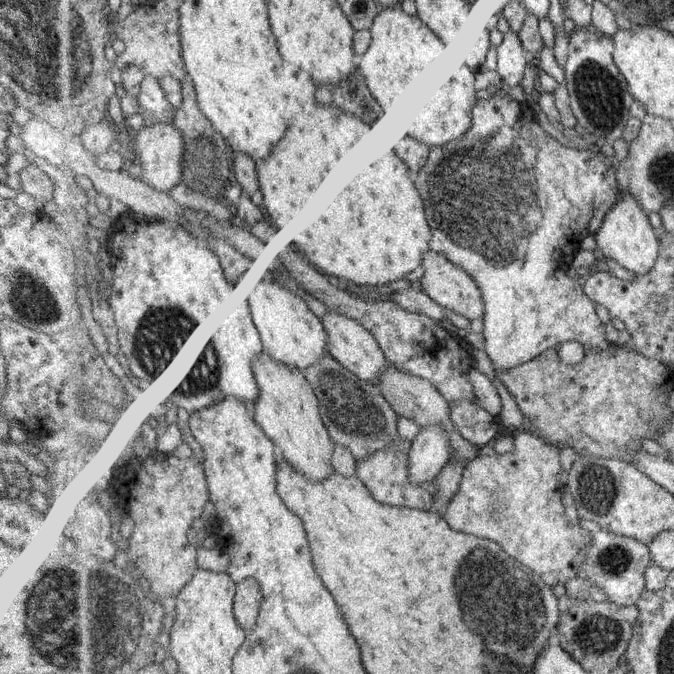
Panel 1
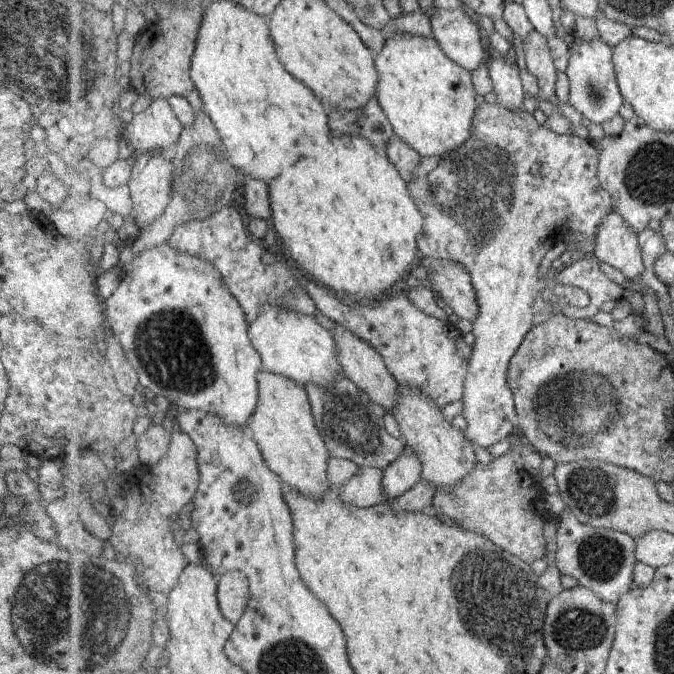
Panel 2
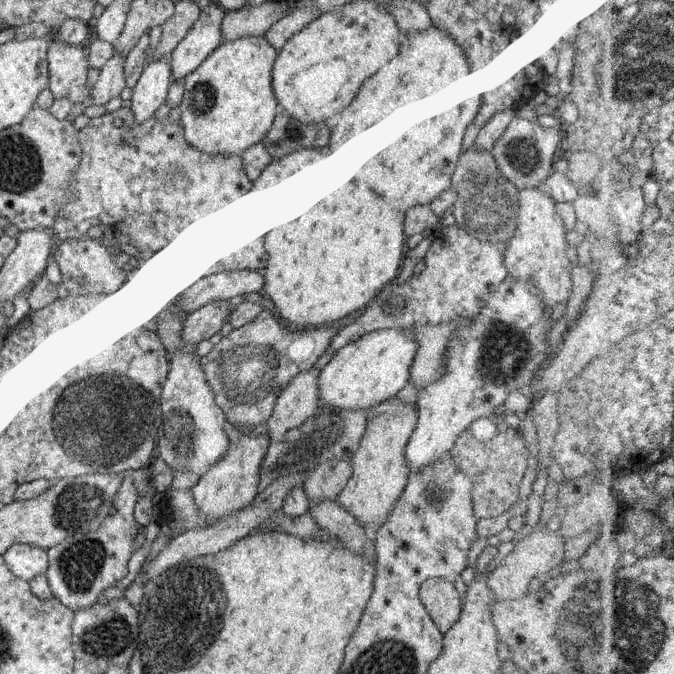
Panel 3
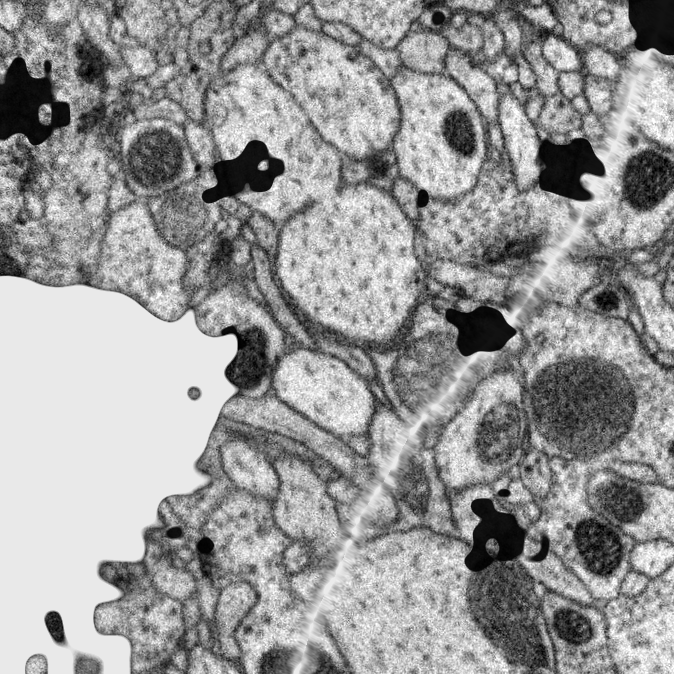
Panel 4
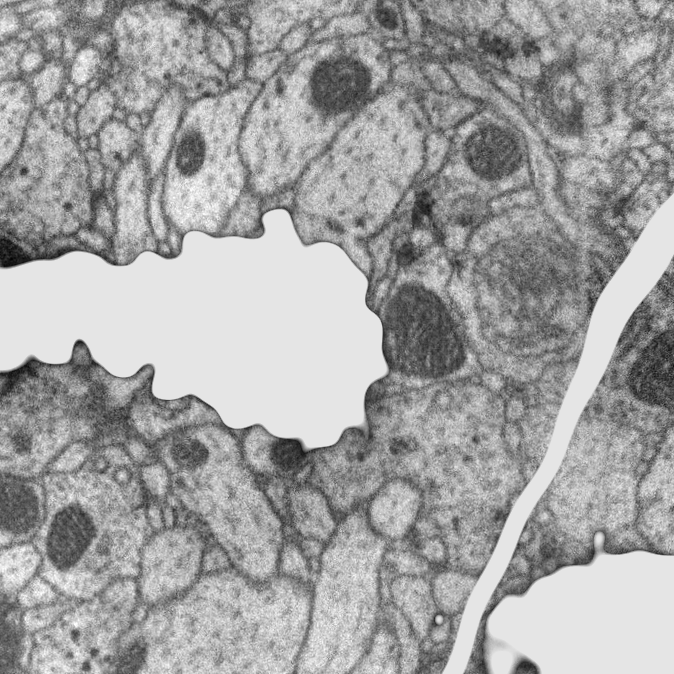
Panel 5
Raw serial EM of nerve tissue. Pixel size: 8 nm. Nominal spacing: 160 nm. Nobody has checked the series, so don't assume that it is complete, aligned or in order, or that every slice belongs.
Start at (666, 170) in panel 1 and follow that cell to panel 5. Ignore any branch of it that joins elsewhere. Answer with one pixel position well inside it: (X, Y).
(42, 194)

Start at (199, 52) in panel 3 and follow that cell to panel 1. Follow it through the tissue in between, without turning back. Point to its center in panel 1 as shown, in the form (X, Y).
(447, 12)

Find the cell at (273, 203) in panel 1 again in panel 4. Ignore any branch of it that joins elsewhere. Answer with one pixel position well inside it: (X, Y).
(352, 264)

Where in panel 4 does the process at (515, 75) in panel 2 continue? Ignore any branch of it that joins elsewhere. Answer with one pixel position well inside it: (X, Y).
(525, 150)

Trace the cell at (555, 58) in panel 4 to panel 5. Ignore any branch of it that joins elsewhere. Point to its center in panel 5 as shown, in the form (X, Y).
(87, 62)

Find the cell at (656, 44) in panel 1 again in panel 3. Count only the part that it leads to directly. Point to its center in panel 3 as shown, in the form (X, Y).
(0, 90)

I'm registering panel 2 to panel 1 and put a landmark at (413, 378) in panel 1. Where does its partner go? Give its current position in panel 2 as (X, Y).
(402, 369)

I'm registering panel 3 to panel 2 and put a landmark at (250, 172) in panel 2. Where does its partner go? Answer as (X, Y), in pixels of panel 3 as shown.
(429, 180)

